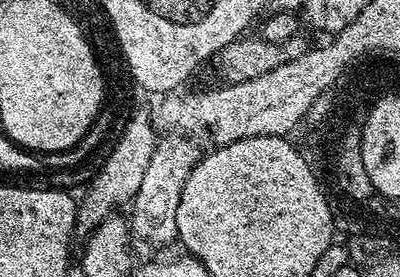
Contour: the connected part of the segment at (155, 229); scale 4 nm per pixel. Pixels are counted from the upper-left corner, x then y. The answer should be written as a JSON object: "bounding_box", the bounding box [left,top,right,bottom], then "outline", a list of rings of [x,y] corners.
{"bounding_box":[128,133,200,245],"outline":[[[174,133],[170,139],[159,138],[154,144],[152,161],[148,161],[148,169],[144,172],[144,181],[140,181],[140,189],[134,194],[132,208],[134,212],[128,215],[128,222],[135,240],[143,239],[146,243],[162,243],[158,245],[170,245],[178,239],[177,210],[180,209],[180,195],[192,169],[198,164],[200,150],[193,143],[193,138],[182,133]]]}

